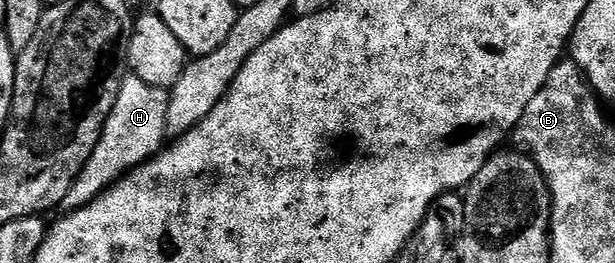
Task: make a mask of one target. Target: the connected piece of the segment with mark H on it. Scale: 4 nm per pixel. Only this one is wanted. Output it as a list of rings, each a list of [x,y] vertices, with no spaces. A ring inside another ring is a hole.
[[[131,73],[125,75],[118,101],[114,101],[114,109],[102,129],[98,145],[82,173],[78,173],[74,185],[70,185],[70,193],[66,193],[62,204],[65,212],[90,205],[90,201],[97,199],[129,171],[160,154],[168,135],[168,97],[169,92],[165,88],[146,85]]]

